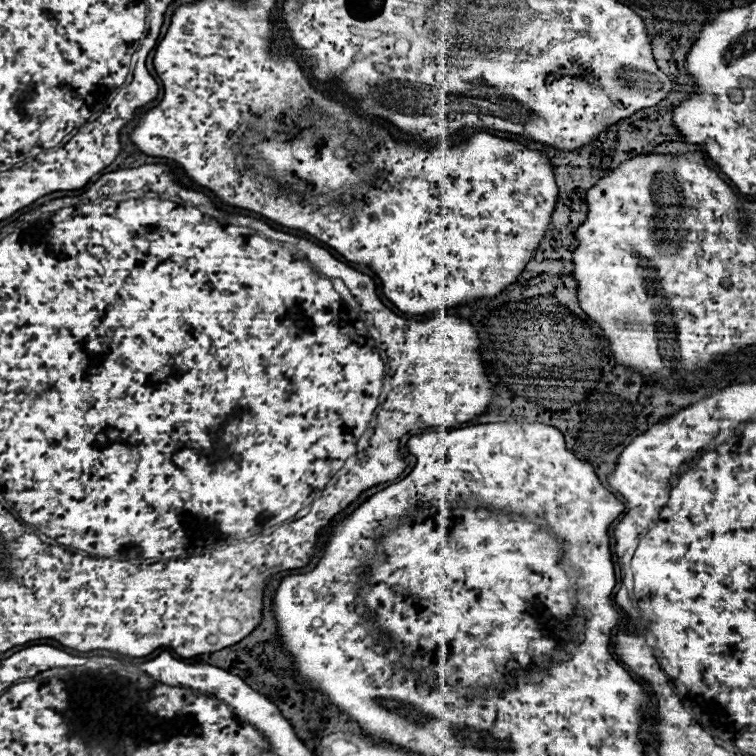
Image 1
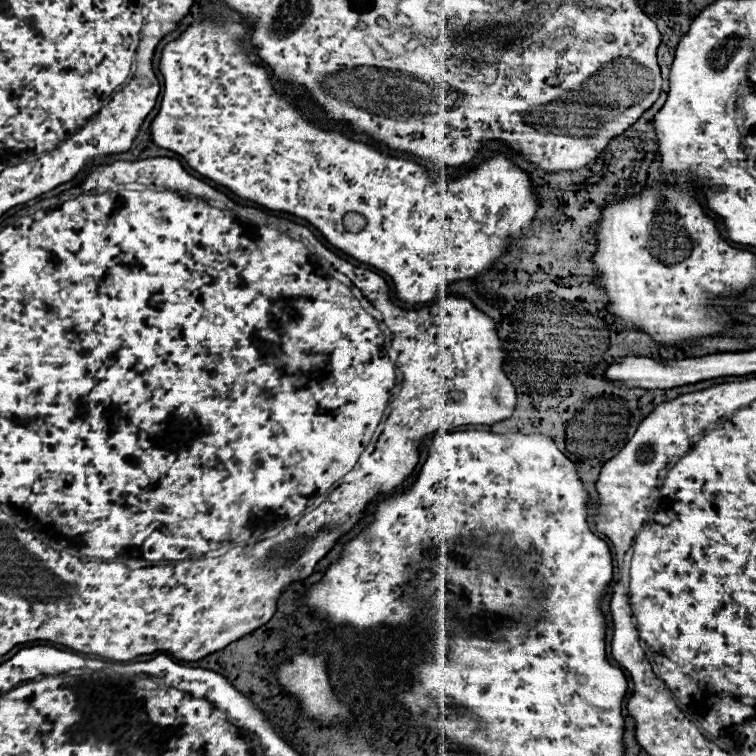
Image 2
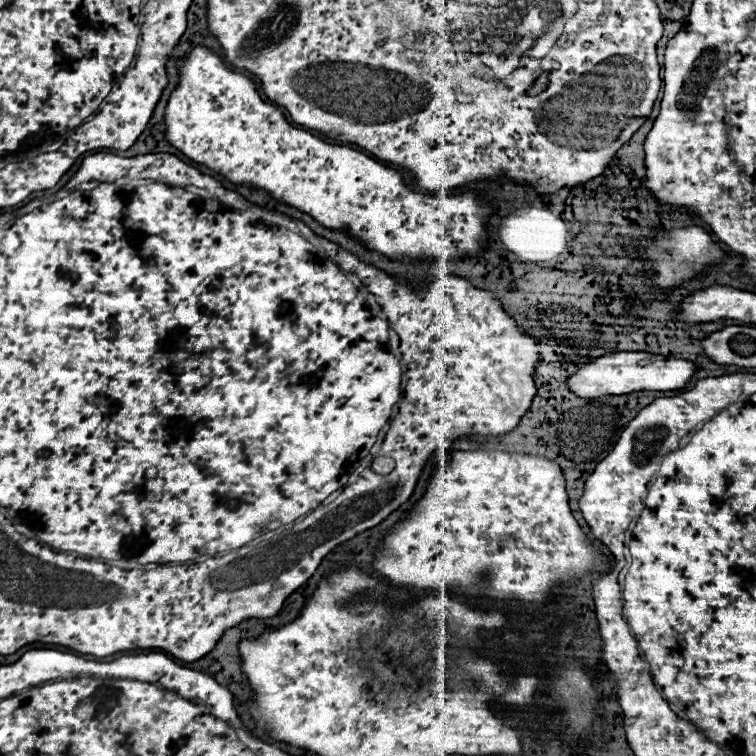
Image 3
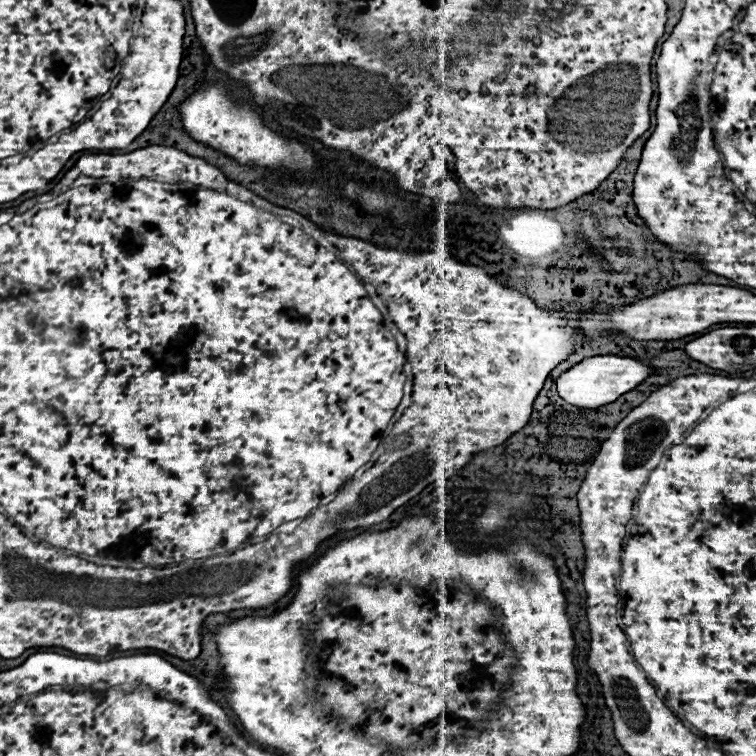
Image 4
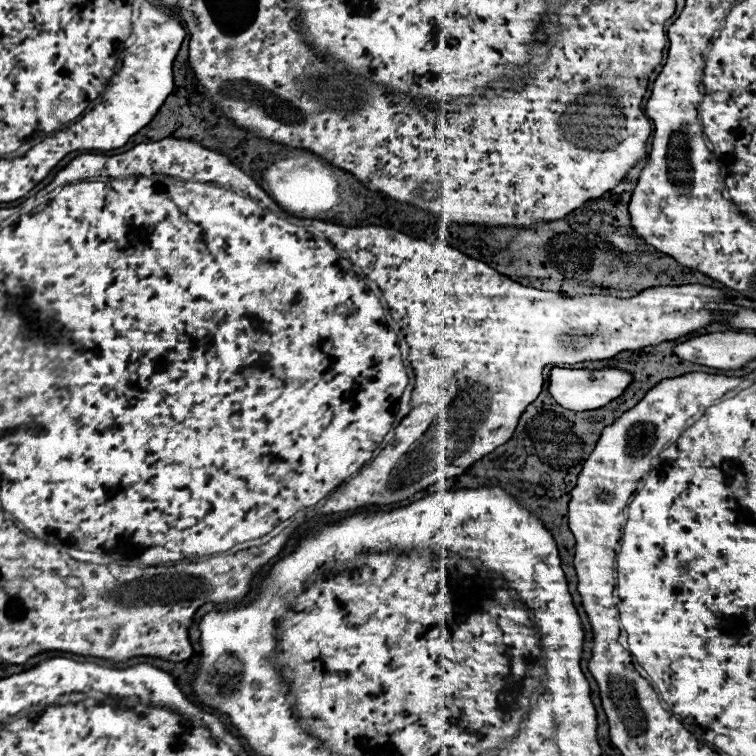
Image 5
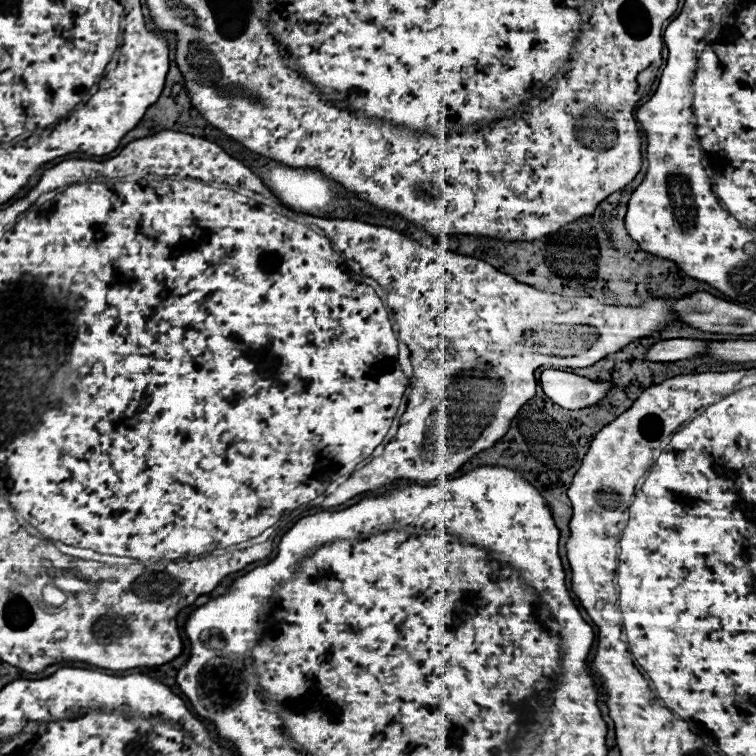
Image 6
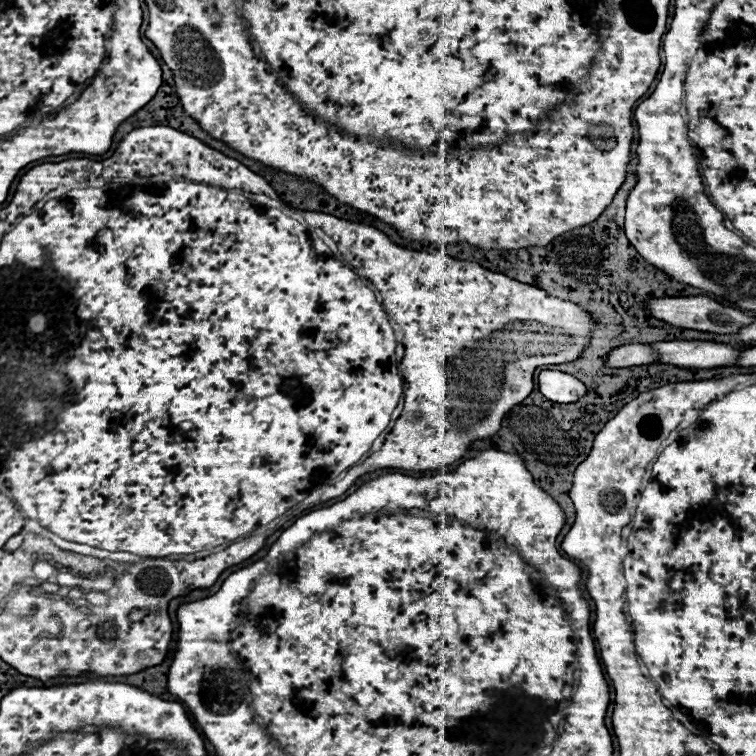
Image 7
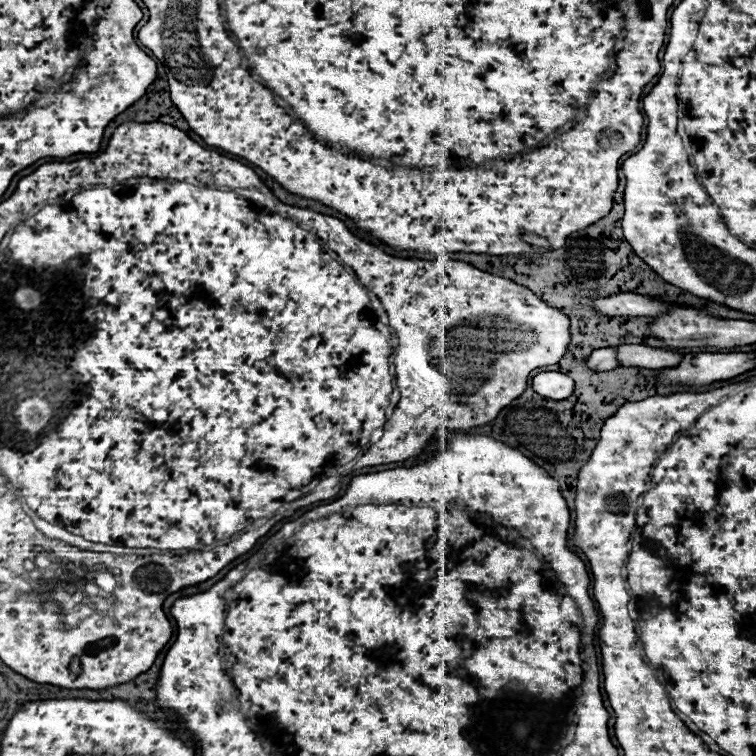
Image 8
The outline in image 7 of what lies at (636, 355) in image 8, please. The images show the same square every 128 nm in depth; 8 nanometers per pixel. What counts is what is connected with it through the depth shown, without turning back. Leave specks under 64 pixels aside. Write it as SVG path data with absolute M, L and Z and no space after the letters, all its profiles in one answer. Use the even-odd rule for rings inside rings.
M674 340L654 344L658 352L656 362L684 368L716 368L732 364L742 350L728 344L700 342L700 340Z

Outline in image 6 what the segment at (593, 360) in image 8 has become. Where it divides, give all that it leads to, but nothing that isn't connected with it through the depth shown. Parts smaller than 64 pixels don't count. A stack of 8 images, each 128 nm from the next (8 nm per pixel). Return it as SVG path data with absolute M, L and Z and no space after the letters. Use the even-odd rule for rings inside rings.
M674 338L660 340L646 350L646 360L650 362L676 362L686 358L698 358L706 354L706 340L690 340L690 338Z

